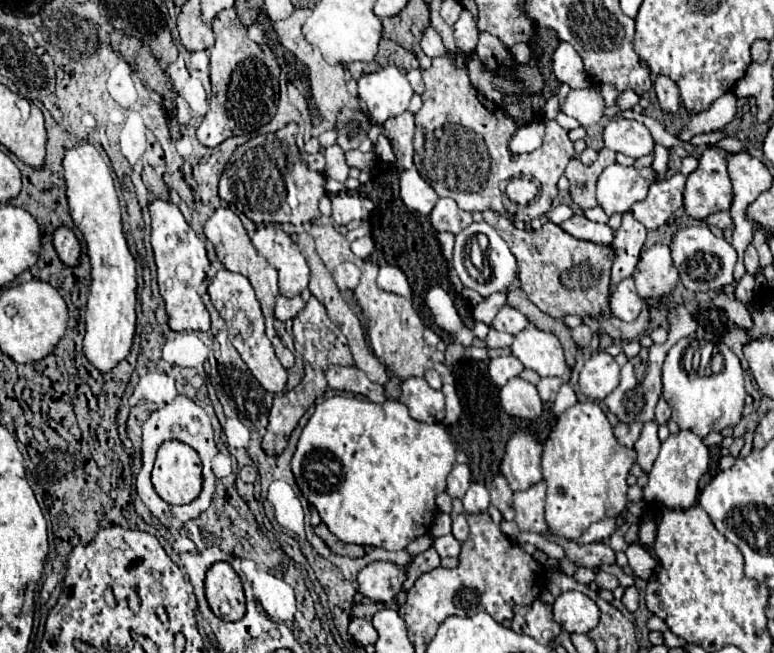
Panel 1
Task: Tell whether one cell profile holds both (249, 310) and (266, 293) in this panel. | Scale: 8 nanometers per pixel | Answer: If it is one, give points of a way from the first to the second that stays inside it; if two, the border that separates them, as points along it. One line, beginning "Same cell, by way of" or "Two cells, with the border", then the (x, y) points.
Two cells, with the border (225, 268), (229, 271), (241, 273), (251, 282), (262, 309), (267, 337), (271, 341), (281, 365), (287, 370)

